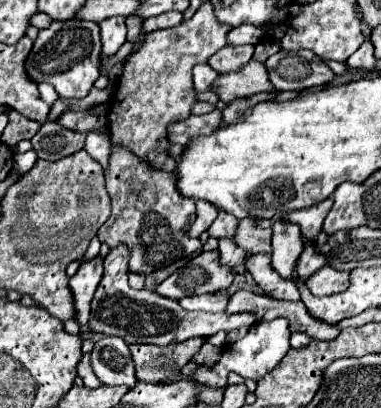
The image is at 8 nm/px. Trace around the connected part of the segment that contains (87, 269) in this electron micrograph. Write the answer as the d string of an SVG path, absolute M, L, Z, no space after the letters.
M96 257L88 263L82 263L78 273L70 279L70 291L74 297L74 321L78 325L86 325L90 317L90 301L94 297L94 291L102 279L104 267L102 267L102 257Z

